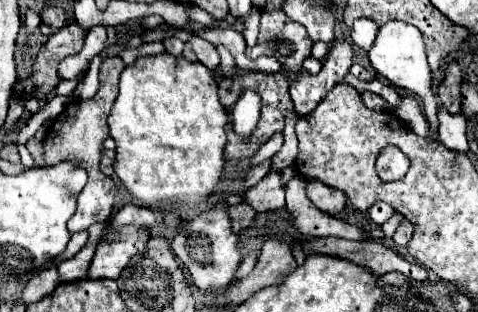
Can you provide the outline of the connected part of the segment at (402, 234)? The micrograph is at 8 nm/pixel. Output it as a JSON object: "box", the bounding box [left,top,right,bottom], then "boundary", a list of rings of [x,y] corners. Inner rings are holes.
{"box":[394,219,414,245],"boundary":[[[404,219],[402,223],[400,223],[400,227],[396,229],[396,233],[394,233],[394,243],[398,243],[398,245],[408,245],[410,243],[410,237],[412,237],[412,231],[414,231],[414,227],[412,227],[412,223],[408,221],[408,219]]]}

